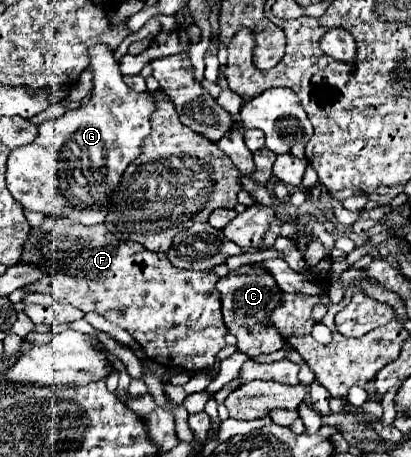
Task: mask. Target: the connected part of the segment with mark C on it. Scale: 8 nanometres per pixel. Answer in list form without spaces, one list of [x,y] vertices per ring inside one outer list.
[[[254,265],[238,267],[218,281],[218,291],[222,293],[224,323],[228,331],[236,335],[238,351],[246,353],[248,357],[256,357],[274,353],[286,345],[286,341],[282,341],[282,335],[274,329],[274,325],[270,325],[270,313],[274,311],[274,305],[282,301],[282,291],[270,273],[256,269]]]

